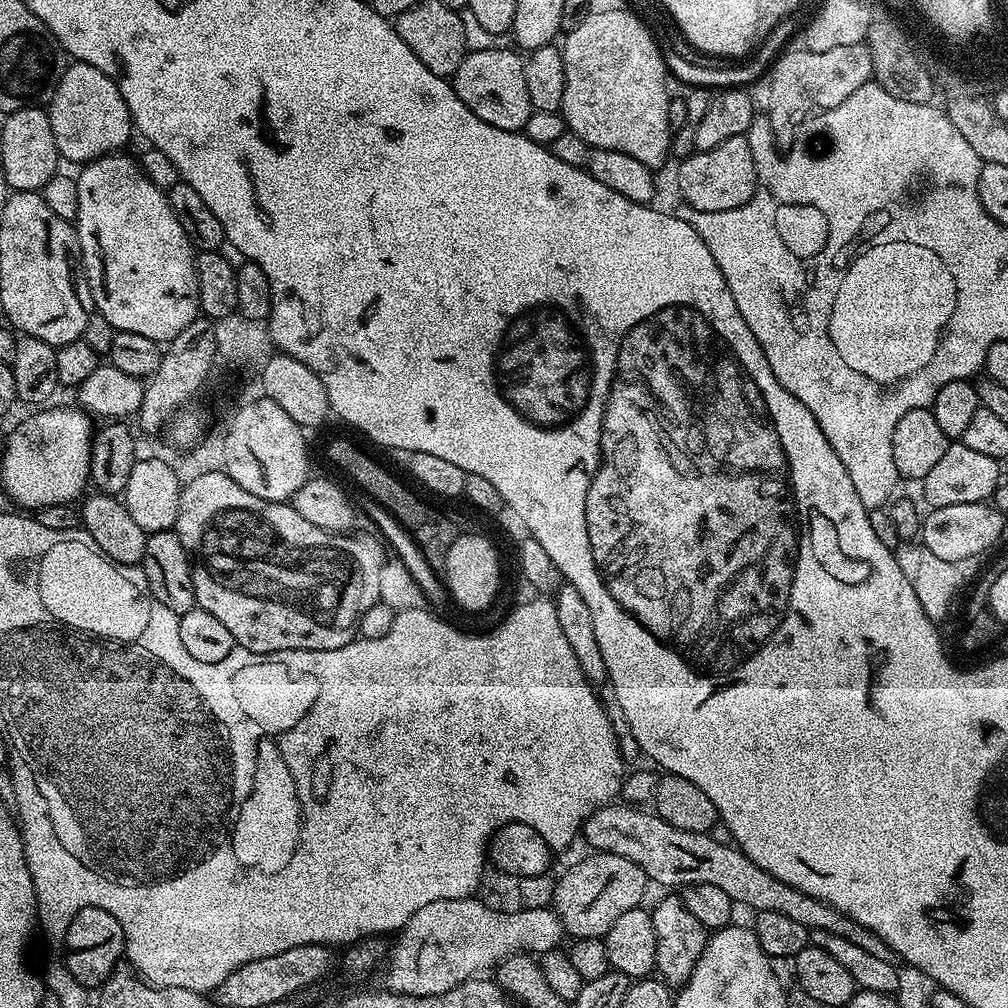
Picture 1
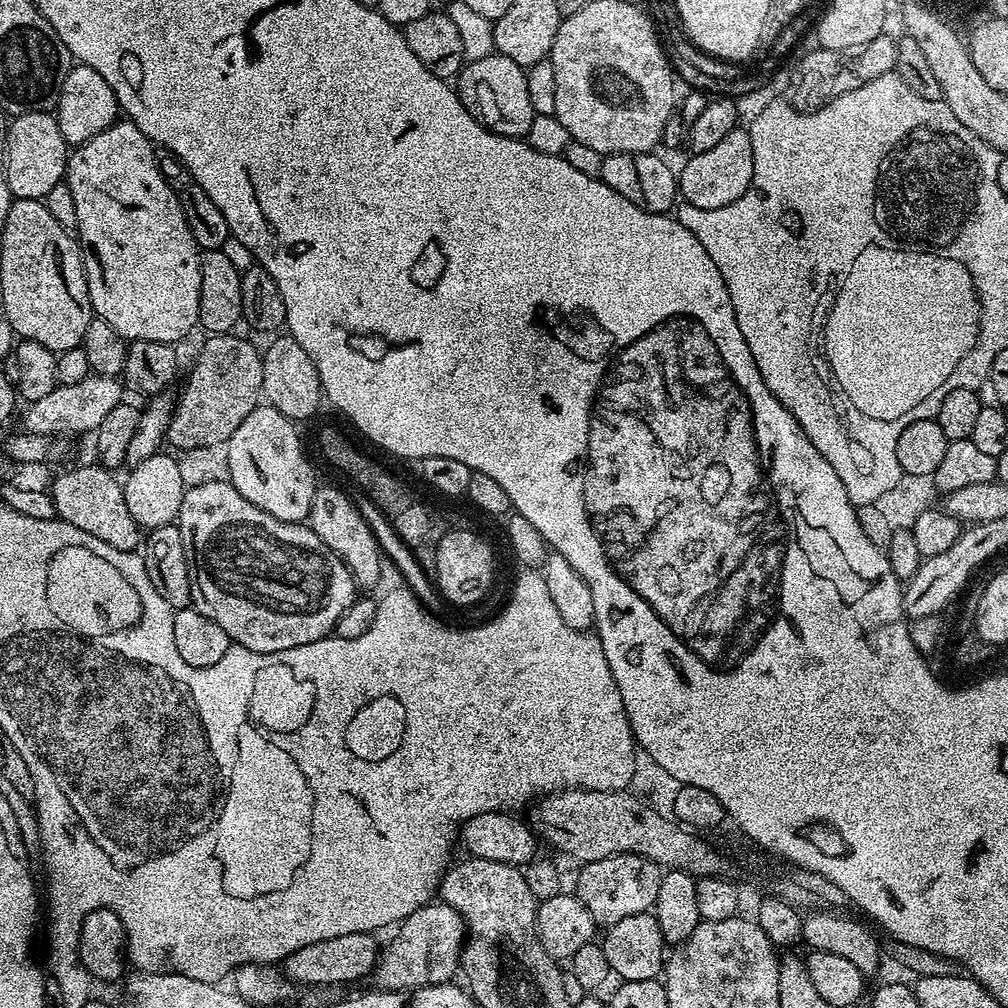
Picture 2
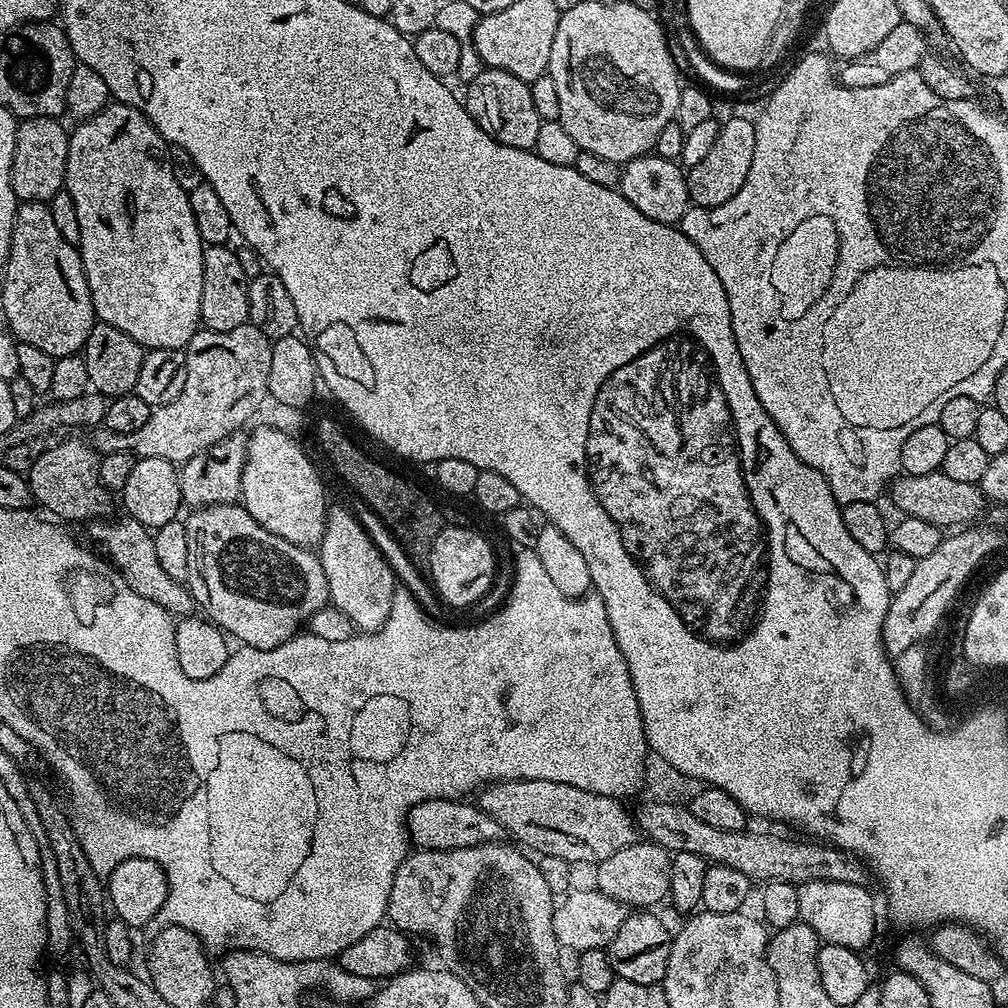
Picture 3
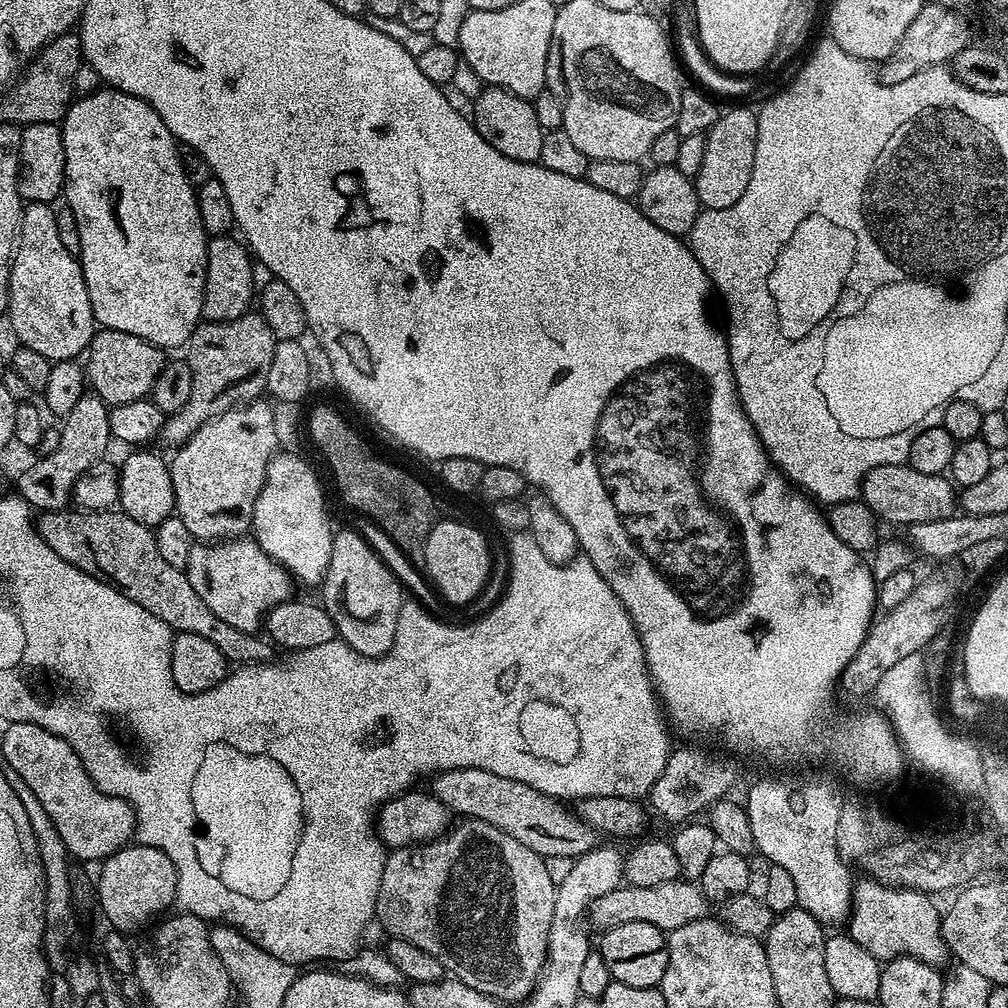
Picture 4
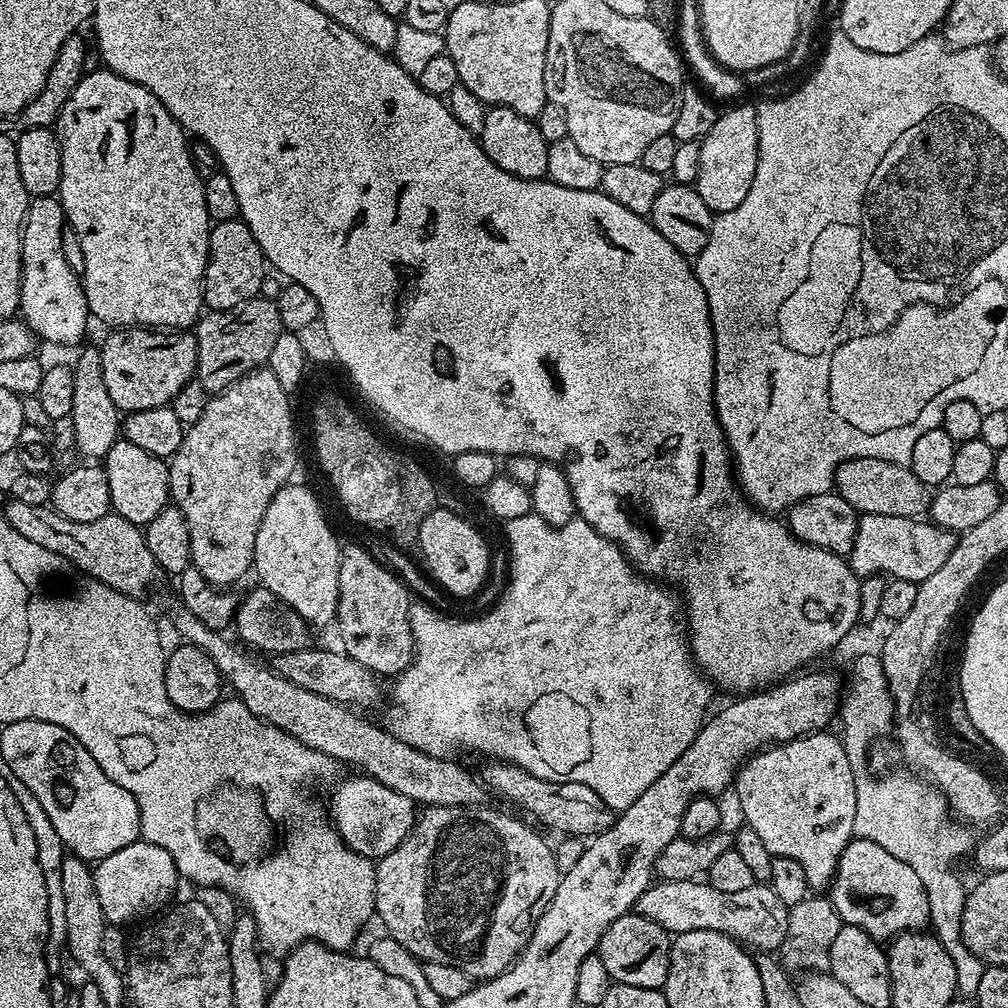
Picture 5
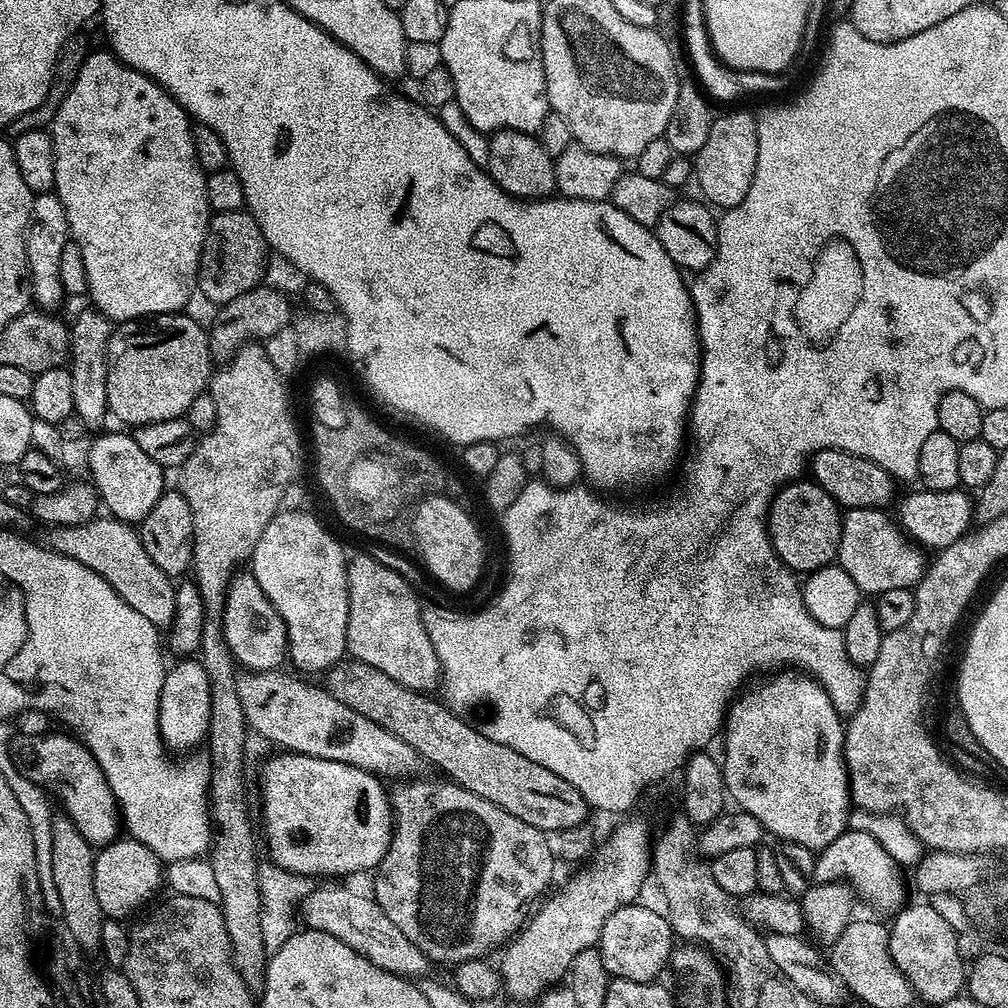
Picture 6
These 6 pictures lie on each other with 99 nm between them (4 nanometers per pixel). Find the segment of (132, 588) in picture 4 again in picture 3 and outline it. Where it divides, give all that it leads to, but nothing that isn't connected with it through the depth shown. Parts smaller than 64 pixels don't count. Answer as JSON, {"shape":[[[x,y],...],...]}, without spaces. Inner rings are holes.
{"shape":[[[112,519],[87,525],[89,534],[100,543],[99,551],[103,553],[108,563],[120,573],[121,578],[133,590],[142,594],[142,598],[150,598],[150,602],[158,602],[158,606],[162,606],[162,610],[166,610],[174,618],[193,615],[194,601],[191,592],[181,581],[170,578],[170,574],[166,574],[166,570],[162,570],[162,566],[158,563],[158,553],[154,551],[152,541],[153,533],[137,520]]]}

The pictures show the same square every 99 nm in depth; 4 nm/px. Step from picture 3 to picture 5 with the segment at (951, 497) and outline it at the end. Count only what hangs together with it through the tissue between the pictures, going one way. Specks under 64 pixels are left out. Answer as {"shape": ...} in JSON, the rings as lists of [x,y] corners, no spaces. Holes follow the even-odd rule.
{"shape":[[[854,458],[850,462],[842,462],[836,471],[836,483],[834,485],[836,495],[846,498],[850,506],[858,514],[886,514],[901,515],[903,518],[923,517],[930,508],[930,488],[923,484],[912,472],[911,467],[886,462],[882,458]]]}

